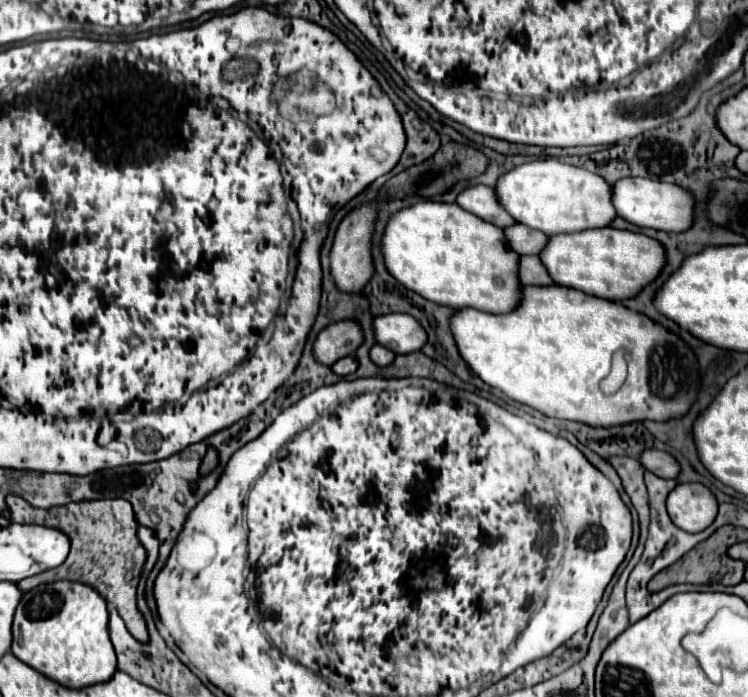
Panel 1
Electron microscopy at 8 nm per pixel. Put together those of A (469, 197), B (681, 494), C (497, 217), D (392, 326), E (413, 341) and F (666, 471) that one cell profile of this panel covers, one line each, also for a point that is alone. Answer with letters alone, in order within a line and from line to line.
A C
B
D E
F

